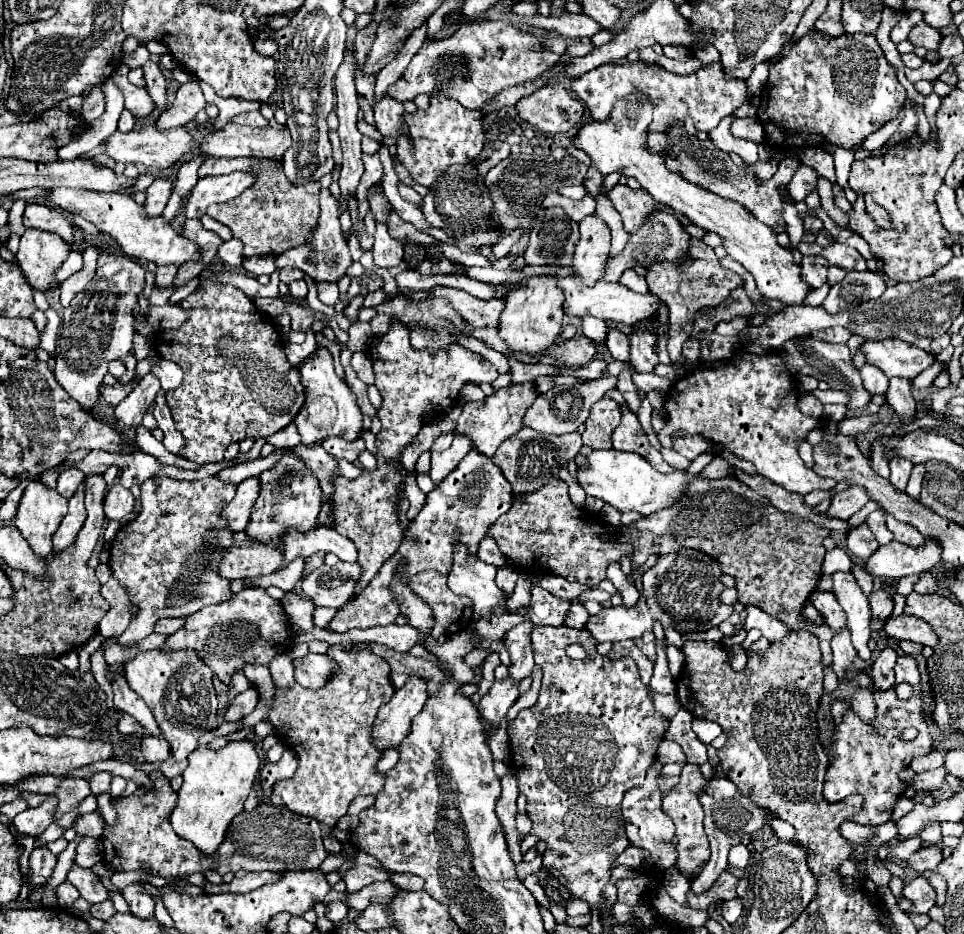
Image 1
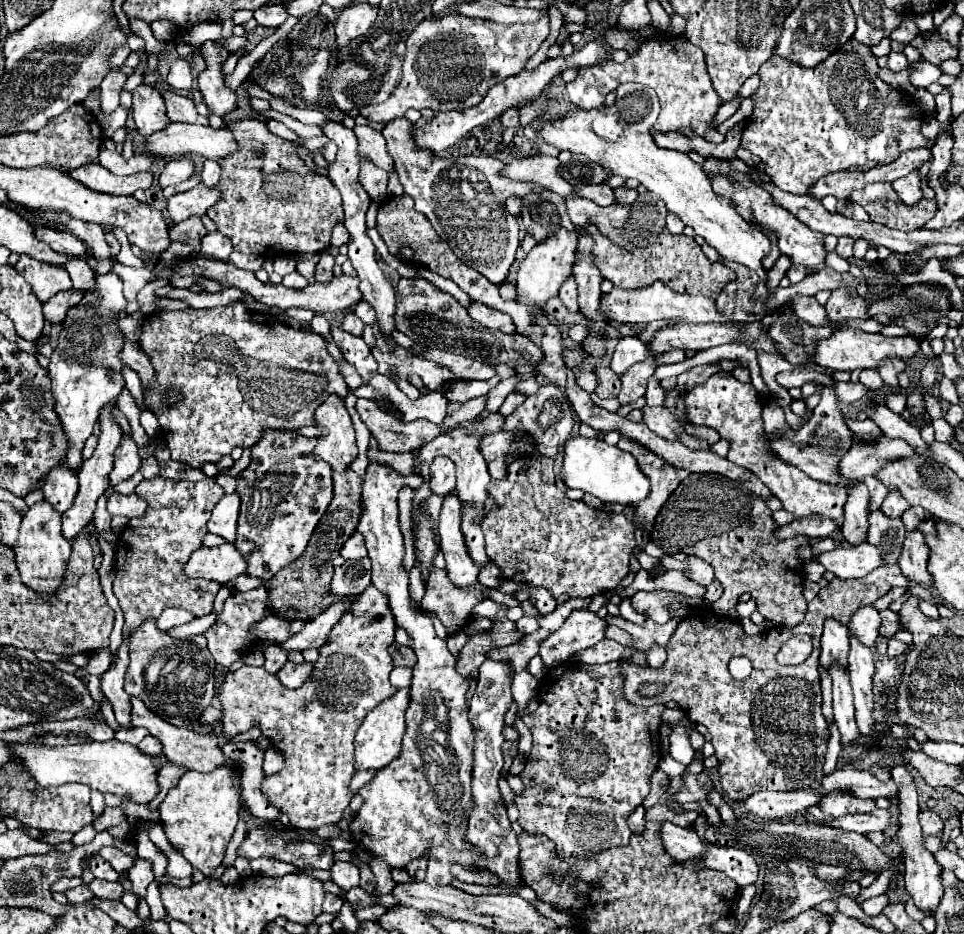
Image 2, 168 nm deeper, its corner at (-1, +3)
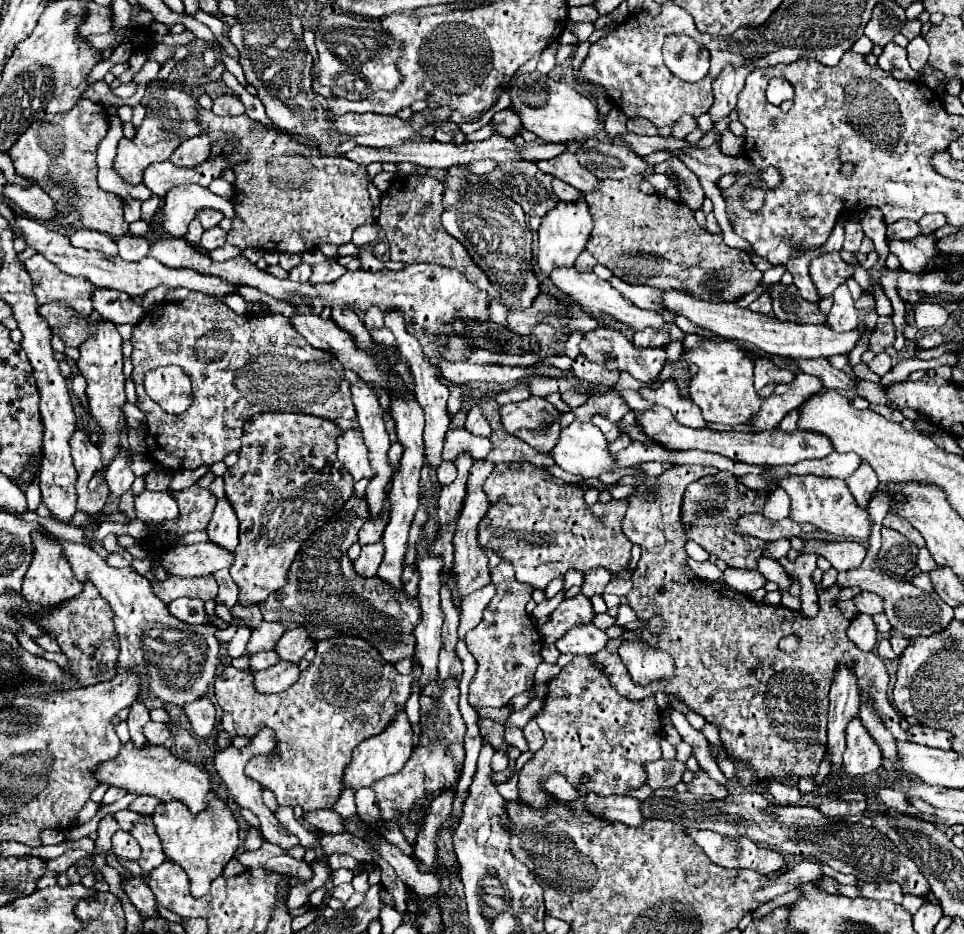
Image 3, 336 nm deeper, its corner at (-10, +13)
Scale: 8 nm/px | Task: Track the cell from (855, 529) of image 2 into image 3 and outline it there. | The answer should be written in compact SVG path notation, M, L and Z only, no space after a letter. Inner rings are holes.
M861 461L859 471L851 473L851 475L845 479L845 483L847 483L849 491L853 493L855 501L859 503L859 507L867 507L867 503L869 503L869 499L871 499L871 491L875 491L875 487L879 485L879 479L877 479L875 471L871 471L871 465Z

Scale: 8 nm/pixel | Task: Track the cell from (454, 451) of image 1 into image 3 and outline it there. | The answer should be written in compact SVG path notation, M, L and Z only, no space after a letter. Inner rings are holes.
M441 463L441 467L437 469L437 483L439 485L449 485L455 479L455 467L453 463Z

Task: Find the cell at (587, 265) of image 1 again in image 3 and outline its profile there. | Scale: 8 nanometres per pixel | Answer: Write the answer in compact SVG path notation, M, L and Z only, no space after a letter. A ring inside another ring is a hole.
M601 325L599 329L587 333L583 337L583 341L579 343L581 347L581 355L593 363L603 363L607 369L617 369L617 371L625 371L629 375L633 375L635 379L639 379L641 383L655 383L659 373L665 367L667 355L665 349L647 349L647 351L639 351L637 347L633 347L633 343L617 329L613 329L611 325Z

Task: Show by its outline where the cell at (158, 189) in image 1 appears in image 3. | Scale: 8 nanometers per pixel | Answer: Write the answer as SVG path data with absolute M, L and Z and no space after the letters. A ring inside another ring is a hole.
M199 135L183 141L171 155L171 163L177 167L197 167L211 153L211 141L207 135Z

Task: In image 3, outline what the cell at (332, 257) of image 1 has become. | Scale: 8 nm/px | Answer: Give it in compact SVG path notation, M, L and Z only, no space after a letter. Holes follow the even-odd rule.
M323 261L319 265L313 265L313 273L309 283L331 283L339 279L347 269L341 267L337 261Z

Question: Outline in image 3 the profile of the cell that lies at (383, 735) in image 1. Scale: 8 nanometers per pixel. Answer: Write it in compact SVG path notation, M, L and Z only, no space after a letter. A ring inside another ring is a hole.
M403 711L387 725L387 729L381 735L375 735L375 737L367 739L367 741L363 741L355 747L353 759L345 767L345 773L343 773L343 791L345 789L357 791L357 789L363 789L363 787L371 787L379 779L385 779L387 775L399 773L403 769L403 765L407 763L407 759L411 757L411 751L413 751L411 739L413 739L413 731L411 731L409 719Z

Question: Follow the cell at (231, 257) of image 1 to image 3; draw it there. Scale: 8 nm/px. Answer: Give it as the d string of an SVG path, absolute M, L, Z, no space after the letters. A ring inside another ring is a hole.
M211 227L203 233L203 237L199 241L199 247L205 249L205 251L213 251L213 249L217 249L225 243L225 237L227 237L227 233L221 227Z

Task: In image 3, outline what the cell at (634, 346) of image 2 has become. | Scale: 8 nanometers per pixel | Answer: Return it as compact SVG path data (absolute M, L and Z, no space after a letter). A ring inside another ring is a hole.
M641 329L633 335L633 345L637 349L645 349L645 347L665 347L669 343L669 333L667 331L657 331L657 329Z

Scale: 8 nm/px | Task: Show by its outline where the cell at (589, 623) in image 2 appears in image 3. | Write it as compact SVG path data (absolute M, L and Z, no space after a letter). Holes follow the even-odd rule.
M579 593L575 597L565 597L559 607L549 615L547 623L539 627L539 633L545 643L555 643L565 631L579 623L591 623L593 607L591 601Z

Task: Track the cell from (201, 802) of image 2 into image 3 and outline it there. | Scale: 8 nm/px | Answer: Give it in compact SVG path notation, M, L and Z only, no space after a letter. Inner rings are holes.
M211 797L211 805L199 815L191 815L189 809L179 801L161 803L153 813L153 823L167 861L177 863L189 875L191 895L195 895L195 899L207 895L211 881L215 881L223 873L225 863L235 855L239 845L239 827L227 807L227 801Z

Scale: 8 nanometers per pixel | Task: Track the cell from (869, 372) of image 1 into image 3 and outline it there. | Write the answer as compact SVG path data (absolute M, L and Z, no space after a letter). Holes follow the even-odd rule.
M877 353L875 359L869 363L869 369L883 377L891 369L891 357L887 353Z

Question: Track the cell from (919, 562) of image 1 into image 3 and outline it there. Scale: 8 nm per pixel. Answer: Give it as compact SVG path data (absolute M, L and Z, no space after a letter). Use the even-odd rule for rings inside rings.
M805 539L801 553L815 553L819 557L825 557L833 569L849 571L849 569L857 569L861 565L867 549L857 541Z

